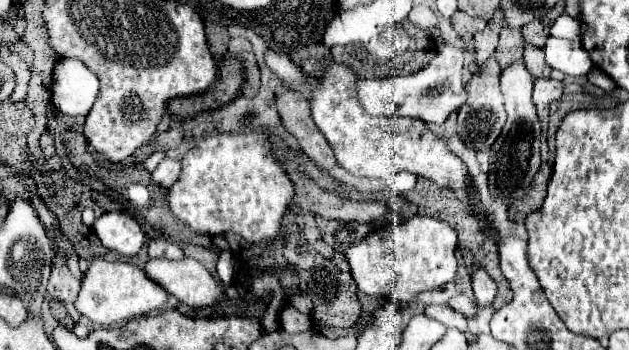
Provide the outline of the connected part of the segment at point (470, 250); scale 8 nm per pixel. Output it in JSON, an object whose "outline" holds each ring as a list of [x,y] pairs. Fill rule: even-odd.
{"outline":[[[423,177],[417,179],[417,185],[415,185],[413,191],[407,193],[407,199],[413,201],[413,203],[417,203],[419,215],[427,215],[427,217],[435,217],[435,219],[447,221],[447,223],[459,233],[457,245],[459,245],[459,251],[461,251],[461,255],[463,255],[463,261],[465,261],[467,271],[473,273],[475,267],[483,267],[483,269],[489,273],[489,277],[491,277],[491,279],[497,283],[497,287],[499,287],[497,297],[495,297],[495,301],[493,301],[493,307],[499,309],[499,307],[507,305],[513,293],[511,293],[511,287],[509,287],[507,279],[503,277],[503,273],[501,273],[501,269],[499,269],[499,251],[497,251],[497,243],[493,241],[495,237],[485,233],[485,225],[487,225],[485,219],[481,219],[479,215],[475,215],[473,211],[469,211],[467,205],[457,199],[455,191],[445,189],[445,187],[439,187],[437,183],[433,183],[433,181],[429,181],[429,179],[423,179]]]}

